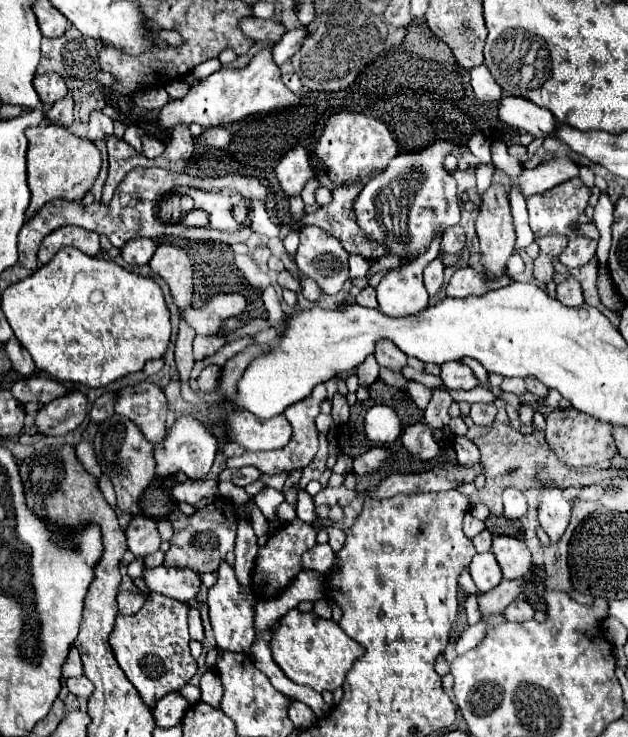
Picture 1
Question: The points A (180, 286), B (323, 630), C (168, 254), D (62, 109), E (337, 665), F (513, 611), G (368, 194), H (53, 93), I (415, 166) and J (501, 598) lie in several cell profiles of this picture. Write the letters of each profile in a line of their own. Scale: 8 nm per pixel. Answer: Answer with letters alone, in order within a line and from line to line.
A C
B E
D
F
G I
H
J

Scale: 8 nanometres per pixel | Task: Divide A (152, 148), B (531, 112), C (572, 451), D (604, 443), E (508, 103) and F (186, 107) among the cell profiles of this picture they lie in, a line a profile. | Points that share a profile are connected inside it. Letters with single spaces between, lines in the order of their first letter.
A
B E
C D
F

